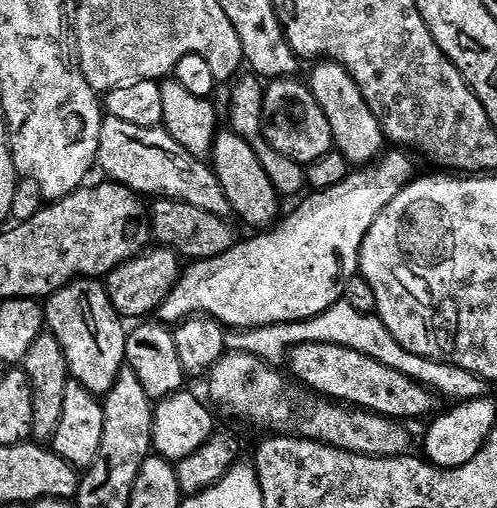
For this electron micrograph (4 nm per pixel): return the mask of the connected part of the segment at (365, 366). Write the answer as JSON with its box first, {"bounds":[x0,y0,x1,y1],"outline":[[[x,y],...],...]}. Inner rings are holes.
{"bounds":[286,343,437,419],"outline":[[[302,343],[290,350],[286,365],[292,368],[292,373],[308,389],[313,389],[313,394],[324,399],[331,399],[336,403],[343,403],[348,407],[355,407],[360,411],[377,413],[379,417],[390,417],[393,419],[405,419],[404,417],[427,418],[433,412],[437,394],[433,393],[426,385],[420,385],[414,379],[410,379],[401,372],[394,371],[392,367],[378,363],[376,359],[370,359],[368,355],[362,355],[358,351],[350,351],[346,347],[338,347],[330,343]]]}

